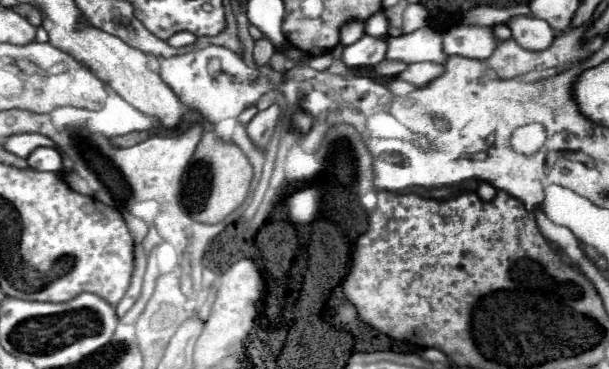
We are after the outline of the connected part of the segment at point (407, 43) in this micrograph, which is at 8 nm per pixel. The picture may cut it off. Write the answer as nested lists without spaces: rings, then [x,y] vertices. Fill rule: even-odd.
[[[422,27],[416,29],[410,35],[402,37],[386,37],[386,33],[376,33],[378,37],[384,37],[388,43],[388,59],[404,61],[406,65],[410,63],[422,63],[422,61],[432,61],[432,63],[446,63],[448,55],[442,47],[442,33],[432,29],[432,27]]]

